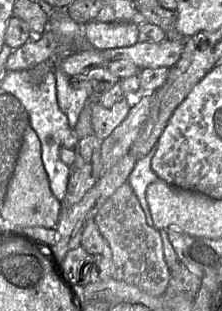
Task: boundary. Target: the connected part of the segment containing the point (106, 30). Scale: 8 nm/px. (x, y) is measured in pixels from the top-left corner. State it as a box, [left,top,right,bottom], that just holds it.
[83,21,138,50]

